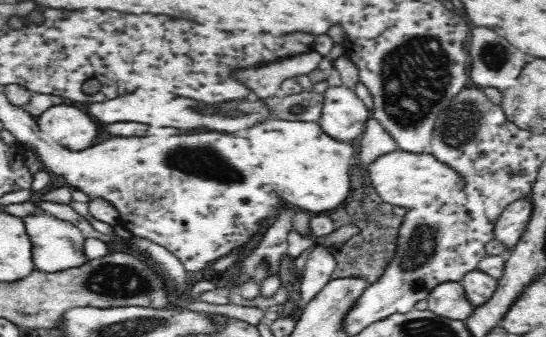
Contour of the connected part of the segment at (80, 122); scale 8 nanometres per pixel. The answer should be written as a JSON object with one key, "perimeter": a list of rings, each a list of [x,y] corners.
{"perimeter":[[[54,106],[38,116],[38,126],[50,139],[72,150],[90,148],[98,136],[98,126],[84,110],[74,106]]]}

